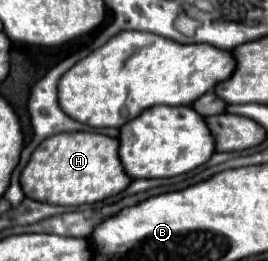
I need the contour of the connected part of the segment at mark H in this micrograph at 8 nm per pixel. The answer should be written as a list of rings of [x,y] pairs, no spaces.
[[[67,132],[47,138],[47,142],[39,144],[21,174],[21,186],[27,198],[59,206],[101,202],[123,192],[131,182],[133,178],[127,176],[119,158],[119,140],[97,132]]]

